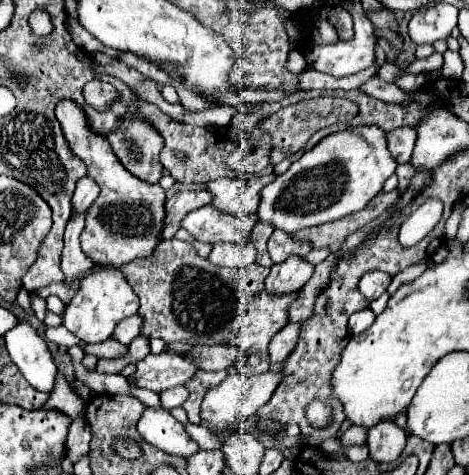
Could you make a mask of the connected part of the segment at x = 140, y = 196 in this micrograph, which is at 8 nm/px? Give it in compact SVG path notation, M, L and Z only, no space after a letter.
M61 101L55 109L57 119L61 121L65 139L69 141L71 150L77 157L85 161L87 173L95 179L95 183L101 187L99 197L93 201L93 205L87 211L85 231L81 233L81 247L87 257L93 259L93 263L105 265L123 265L137 257L147 257L153 253L155 245L159 243L159 233L163 229L165 219L165 191L159 183L151 185L135 175L131 175L115 157L111 151L111 145L105 137L95 135L89 125L85 113L73 103L73 101Z

